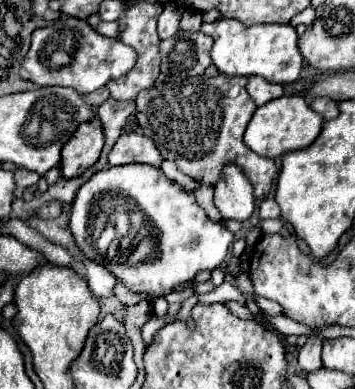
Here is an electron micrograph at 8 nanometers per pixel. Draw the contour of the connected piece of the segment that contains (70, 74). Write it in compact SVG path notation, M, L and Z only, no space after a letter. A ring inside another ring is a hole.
M62 16L60 20L32 32L32 46L24 58L20 76L36 86L70 86L80 94L88 94L106 86L110 80L128 74L136 64L136 58L136 52L118 38L98 34L82 18Z

